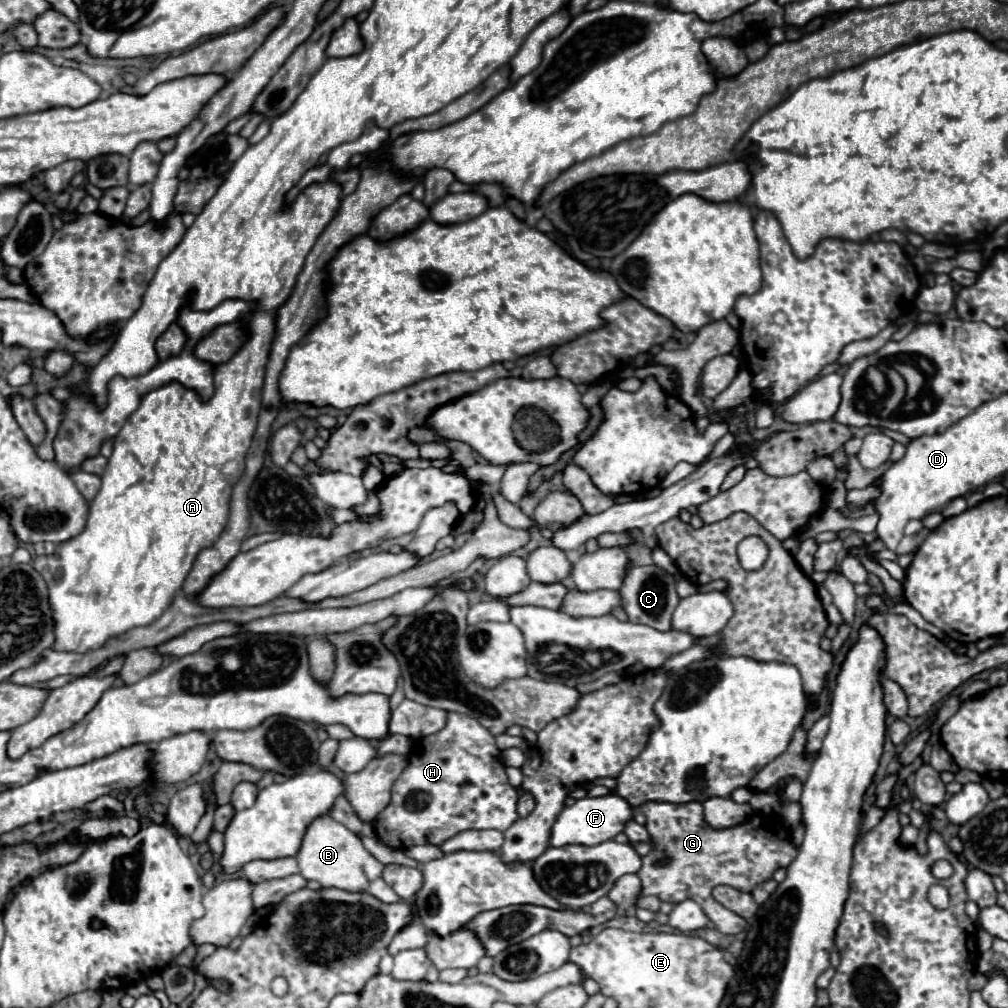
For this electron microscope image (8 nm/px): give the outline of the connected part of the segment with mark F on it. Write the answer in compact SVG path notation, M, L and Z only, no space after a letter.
M609 793L603 797L583 797L583 799L577 799L575 803L567 805L559 813L559 817L553 825L549 845L551 847L563 847L563 845L571 845L571 843L599 845L599 843L609 841L615 835L619 835L625 829L625 821L631 821L631 819L633 819L633 807L617 793Z

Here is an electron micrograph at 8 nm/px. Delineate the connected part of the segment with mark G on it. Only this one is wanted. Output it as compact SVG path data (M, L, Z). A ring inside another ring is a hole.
M647 801L641 805L641 811L647 817L645 827L649 829L653 843L651 851L641 859L643 865L637 871L641 879L641 895L655 895L669 903L693 899L701 905L715 927L727 935L741 933L747 923L743 917L735 915L713 899L713 887L729 885L749 893L755 885L769 881L777 869L789 867L797 855L797 847L791 841L789 831L781 827L783 835L779 835L777 829L771 827L761 815L753 815L749 821L729 829L713 829L705 823L703 807L697 801L689 801L689 805ZM663 857L667 857L669 863L657 865L657 861Z

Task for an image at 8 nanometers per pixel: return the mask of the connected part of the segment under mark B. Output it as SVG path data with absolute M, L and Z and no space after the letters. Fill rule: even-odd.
M329 815L317 817L301 843L301 849L297 853L299 869L305 879L317 881L321 887L337 887L345 891L367 891L369 883L381 877L385 865L379 863L361 843L361 837L355 835L345 825L333 821Z

